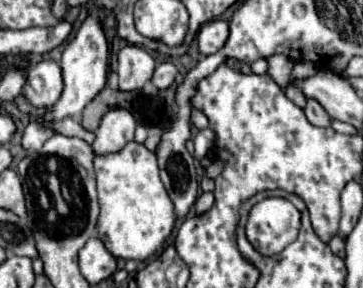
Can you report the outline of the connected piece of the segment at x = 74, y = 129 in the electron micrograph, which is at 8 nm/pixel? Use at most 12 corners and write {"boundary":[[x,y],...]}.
{"boundary":[[73,119],[53,121],[51,127],[65,137],[79,137],[93,145],[95,133]]}

